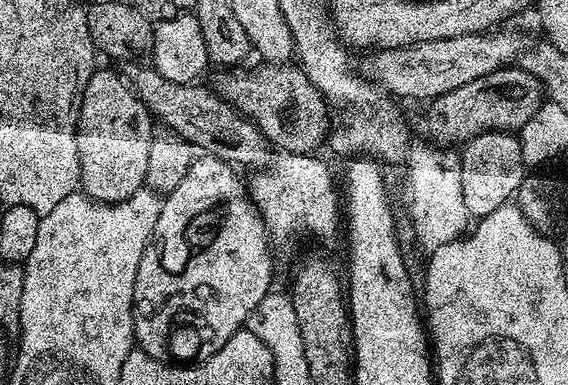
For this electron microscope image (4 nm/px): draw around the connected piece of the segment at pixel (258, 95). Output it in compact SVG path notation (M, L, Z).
M258 63L252 69L248 67L231 67L219 71L213 83L213 89L219 96L225 98L237 112L248 117L256 127L267 136L276 150L284 153L314 154L318 145L322 146L327 140L329 120L327 109L329 102L320 89L308 79L302 68L295 63Z

